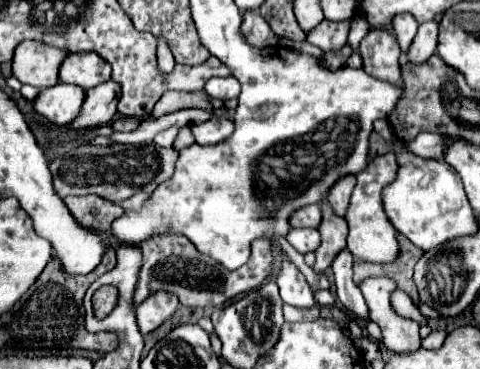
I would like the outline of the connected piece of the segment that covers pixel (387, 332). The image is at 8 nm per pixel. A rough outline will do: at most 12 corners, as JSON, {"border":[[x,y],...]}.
{"border":[[370,277],[360,289],[368,317],[394,353],[418,349],[420,325],[390,305],[396,283]]}

